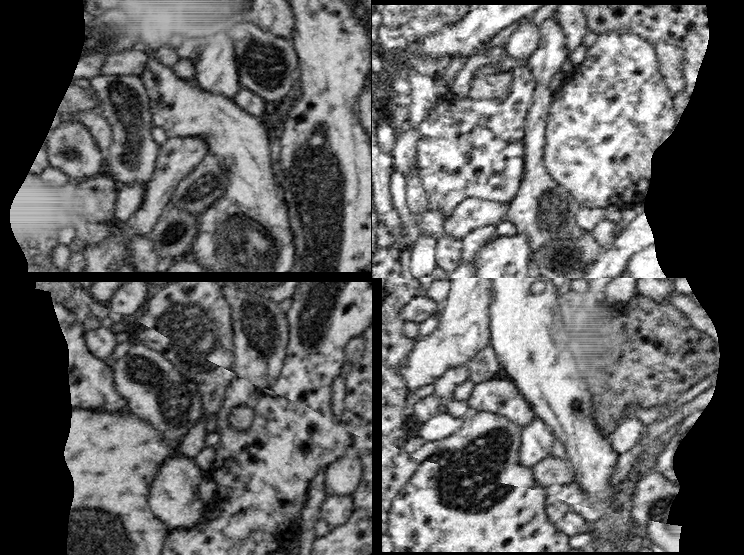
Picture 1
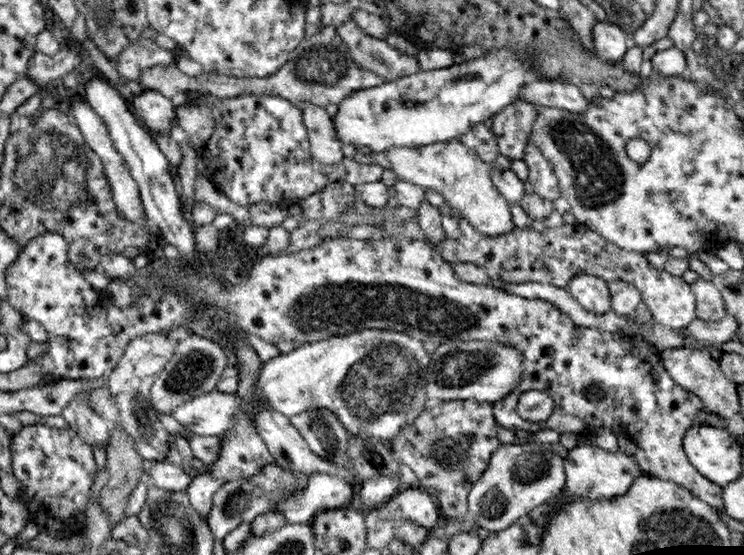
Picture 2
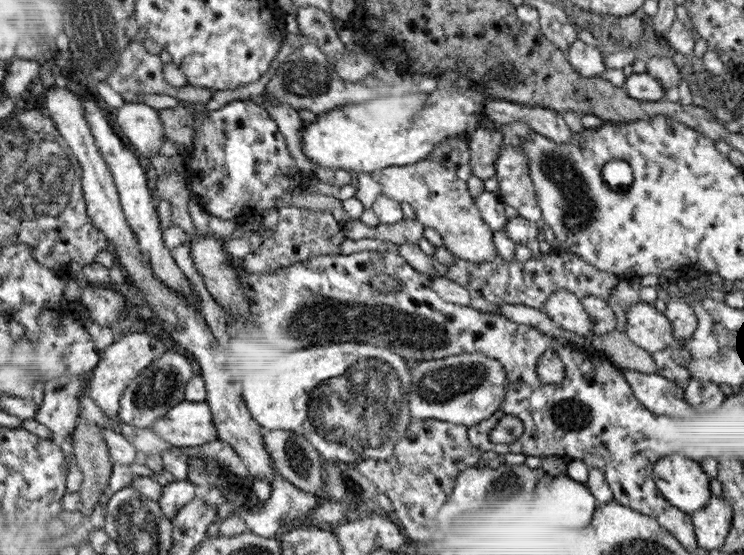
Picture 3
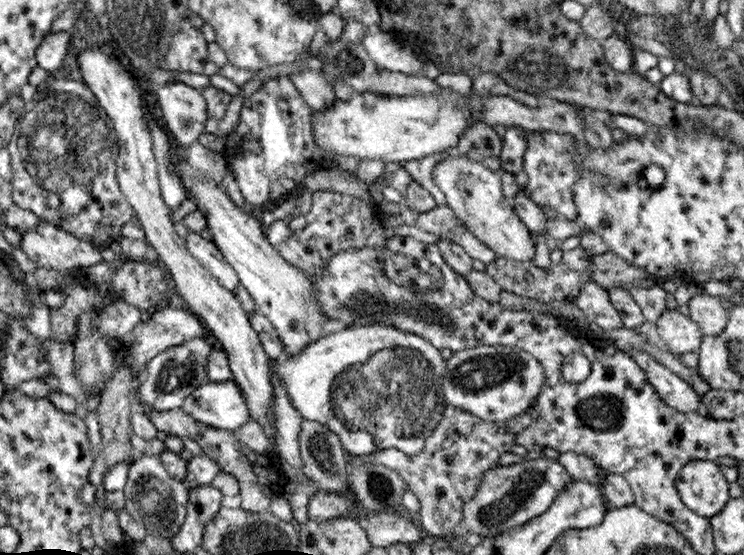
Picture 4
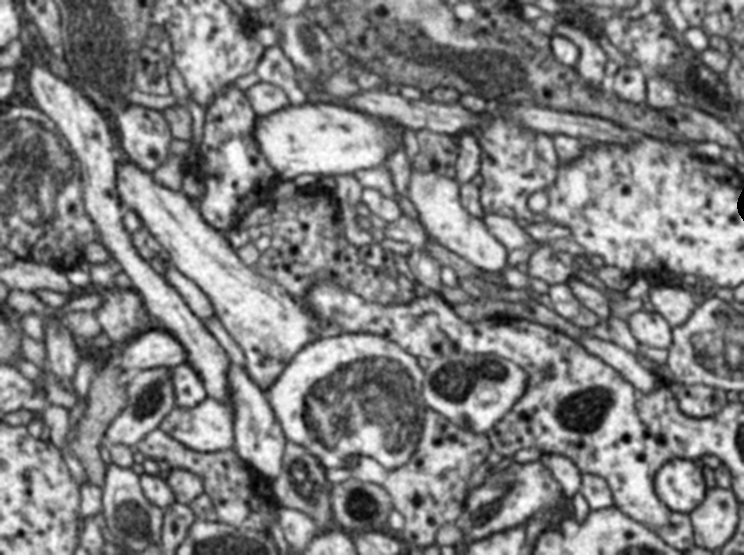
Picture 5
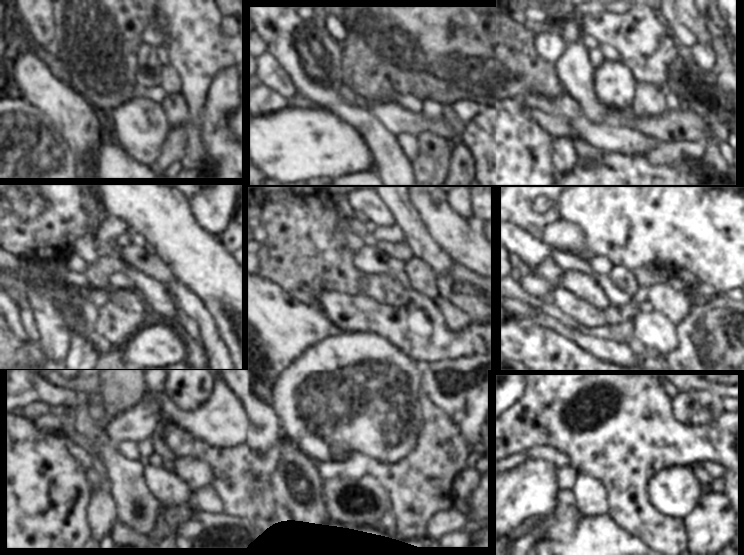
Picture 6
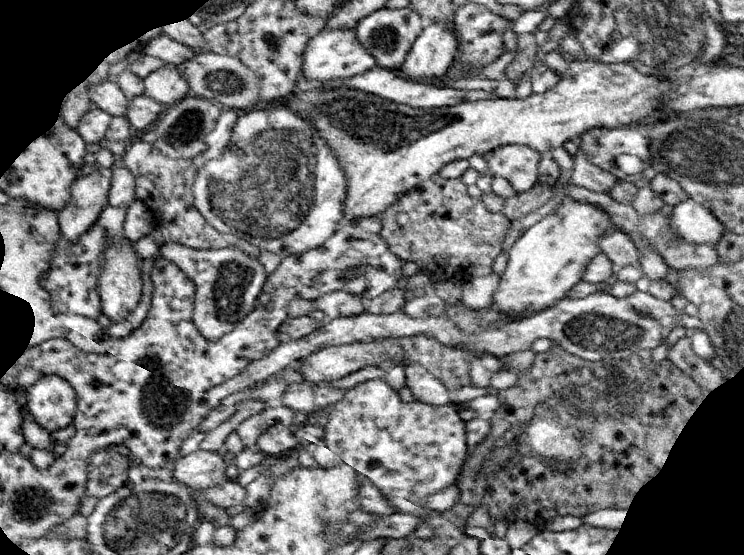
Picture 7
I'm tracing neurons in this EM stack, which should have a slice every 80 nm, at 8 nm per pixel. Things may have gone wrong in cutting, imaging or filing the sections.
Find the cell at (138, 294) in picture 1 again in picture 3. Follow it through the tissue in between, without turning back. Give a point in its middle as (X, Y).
(358, 540)

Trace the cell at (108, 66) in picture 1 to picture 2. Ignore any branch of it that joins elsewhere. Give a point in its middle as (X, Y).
(203, 488)

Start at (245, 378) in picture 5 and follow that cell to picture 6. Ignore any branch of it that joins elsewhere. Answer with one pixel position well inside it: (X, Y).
(258, 425)

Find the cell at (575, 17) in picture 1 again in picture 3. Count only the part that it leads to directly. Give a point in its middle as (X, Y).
(139, 71)

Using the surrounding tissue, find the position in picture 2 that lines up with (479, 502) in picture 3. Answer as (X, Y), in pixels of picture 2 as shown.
(510, 481)

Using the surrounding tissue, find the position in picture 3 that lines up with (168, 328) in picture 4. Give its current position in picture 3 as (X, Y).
(140, 351)

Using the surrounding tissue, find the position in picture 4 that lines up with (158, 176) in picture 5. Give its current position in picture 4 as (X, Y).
(195, 154)

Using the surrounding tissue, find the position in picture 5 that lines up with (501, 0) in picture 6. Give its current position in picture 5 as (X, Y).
(510, 0)

